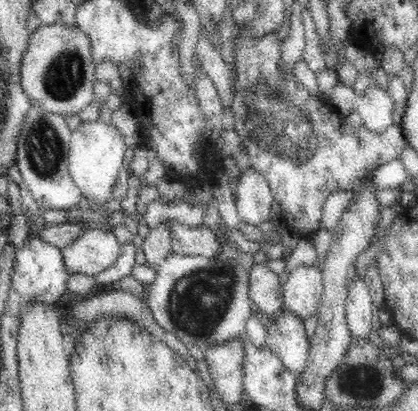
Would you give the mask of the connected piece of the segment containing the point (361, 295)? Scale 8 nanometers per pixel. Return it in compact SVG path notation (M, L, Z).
M355 275L349 282L345 300L348 329L357 339L370 339L373 334L371 325L376 310L372 306L372 297L368 285L362 276Z

